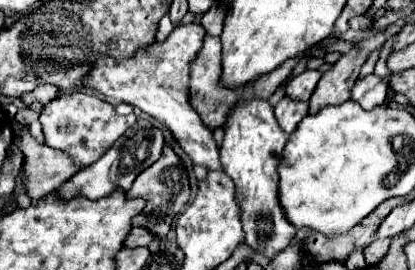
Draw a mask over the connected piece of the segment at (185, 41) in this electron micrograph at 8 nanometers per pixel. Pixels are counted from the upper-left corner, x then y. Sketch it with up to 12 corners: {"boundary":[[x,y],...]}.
{"boundary":[[200,23],[116,63],[100,57],[82,87],[162,123],[206,169],[222,169],[190,105]]}

